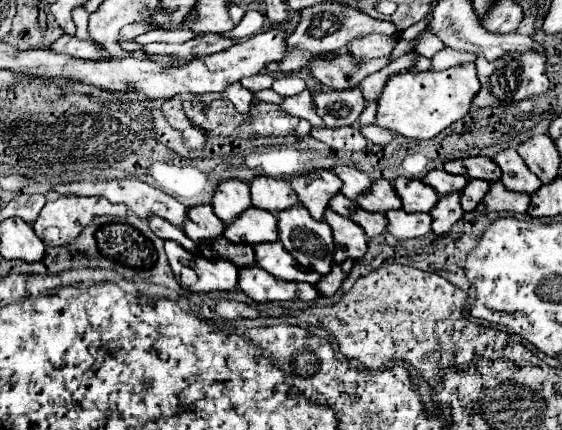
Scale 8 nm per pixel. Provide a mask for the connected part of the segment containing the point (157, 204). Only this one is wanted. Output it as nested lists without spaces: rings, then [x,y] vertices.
[[[125,178],[125,180],[107,180],[107,182],[87,182],[87,180],[81,180],[81,182],[69,182],[69,184],[55,184],[51,186],[53,192],[57,194],[75,194],[75,196],[103,196],[115,204],[127,204],[129,210],[133,210],[139,218],[147,220],[147,216],[161,216],[165,220],[169,220],[171,224],[175,226],[181,226],[183,220],[187,218],[187,208],[175,200],[173,196],[165,194],[163,190],[159,188],[153,188],[149,186],[147,182],[141,182],[141,180],[131,180],[131,178]]]

